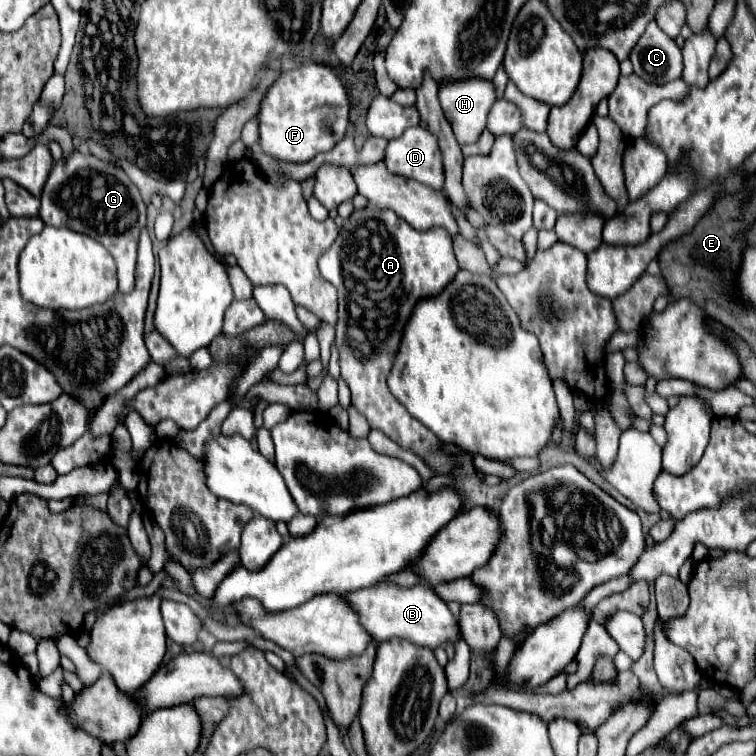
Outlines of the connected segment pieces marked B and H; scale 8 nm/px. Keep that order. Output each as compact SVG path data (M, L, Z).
M378 582L370 588L360 588L356 592L348 592L342 596L350 608L354 608L360 616L360 626L378 642L392 638L408 638L418 646L436 648L440 644L452 642L456 644L460 636L460 628L446 602L440 600L428 584L416 584L412 588L404 588L392 582Z
M468 80L468 84L444 84L438 92L440 106L460 146L478 142L486 128L486 116L496 102L494 84Z

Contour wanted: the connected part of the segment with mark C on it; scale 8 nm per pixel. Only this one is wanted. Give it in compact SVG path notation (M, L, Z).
M650 22L630 56L634 72L650 84L668 84L682 78L682 52L670 36L664 36L656 22Z

